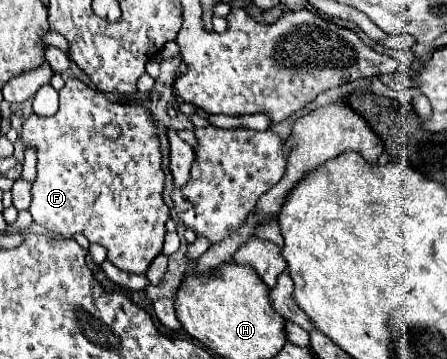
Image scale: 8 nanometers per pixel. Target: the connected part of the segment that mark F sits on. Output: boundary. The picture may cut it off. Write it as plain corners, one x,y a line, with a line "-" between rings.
68,79
64,89
60,91
60,109
56,115
52,117
36,117
36,115
30,115
26,121
24,121
24,127
22,127
22,141
26,147
36,147
38,151
38,175
36,175
36,181
32,183
32,205
30,205
30,213
34,217
34,221
42,227
46,227
48,231
52,233
58,233
62,235
64,239
70,239
74,237
76,233
82,233
90,243
100,243
108,249
108,259
122,271
128,271
128,273
136,273
136,275
144,275
152,263
152,259
156,255
162,253
162,243
164,243
164,233
166,233
166,227
164,223
170,219
170,211
162,199
162,189
164,189
164,173
160,169
160,143
156,139
156,127
154,127
154,121
152,121
152,115
140,107
140,105
122,105
122,103
112,103
108,101
100,91
84,85
82,81
78,79

